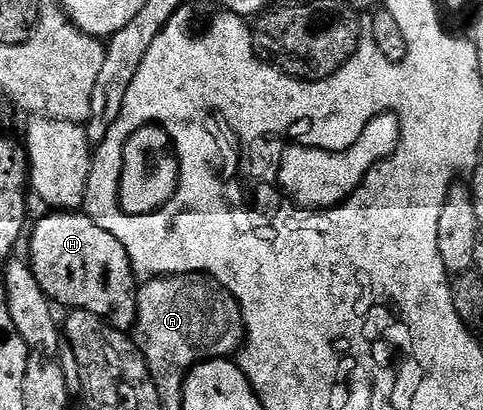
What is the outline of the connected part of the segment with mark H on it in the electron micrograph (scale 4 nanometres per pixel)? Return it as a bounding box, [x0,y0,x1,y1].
[31,212,138,332]

